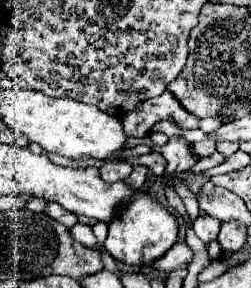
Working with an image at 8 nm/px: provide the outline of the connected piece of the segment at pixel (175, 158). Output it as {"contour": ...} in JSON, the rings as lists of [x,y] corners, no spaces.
{"contour":[[[172,138],[172,142],[166,142],[164,146],[152,146],[152,152],[164,154],[164,158],[167,160],[164,175],[168,176],[190,170],[198,162],[190,144],[184,140],[176,140],[176,138]]]}

